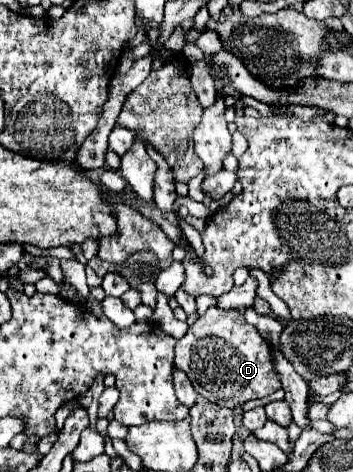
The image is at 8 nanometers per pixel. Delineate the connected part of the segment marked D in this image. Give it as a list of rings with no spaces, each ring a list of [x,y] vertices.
[[[212,306],[199,316],[175,344],[175,366],[187,374],[193,388],[203,398],[231,410],[247,400],[265,398],[281,388],[279,374],[273,368],[271,346],[237,310]]]

